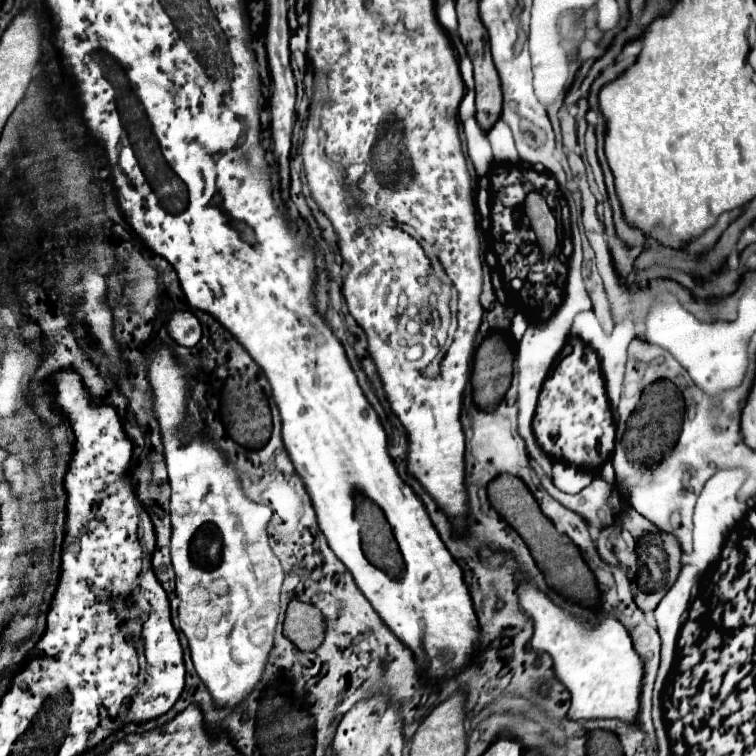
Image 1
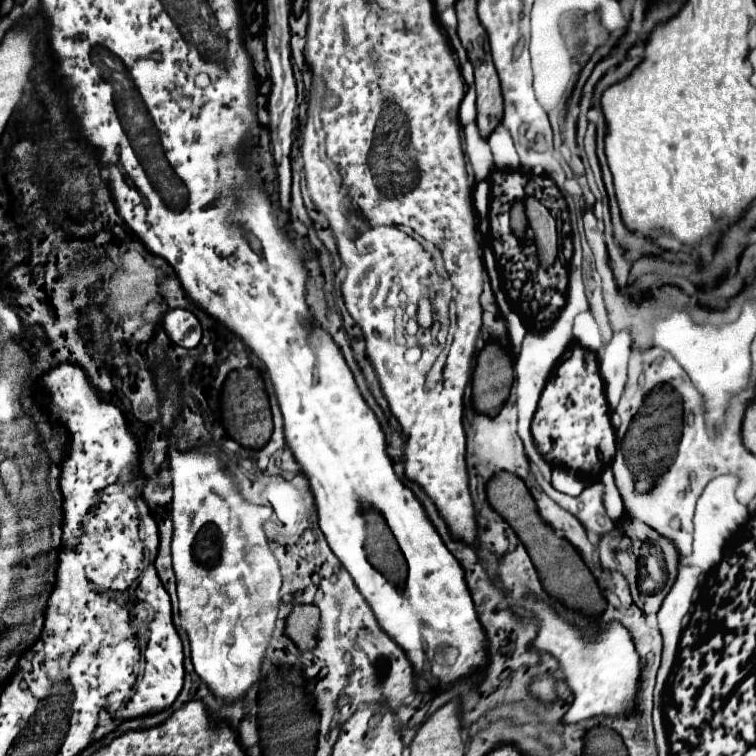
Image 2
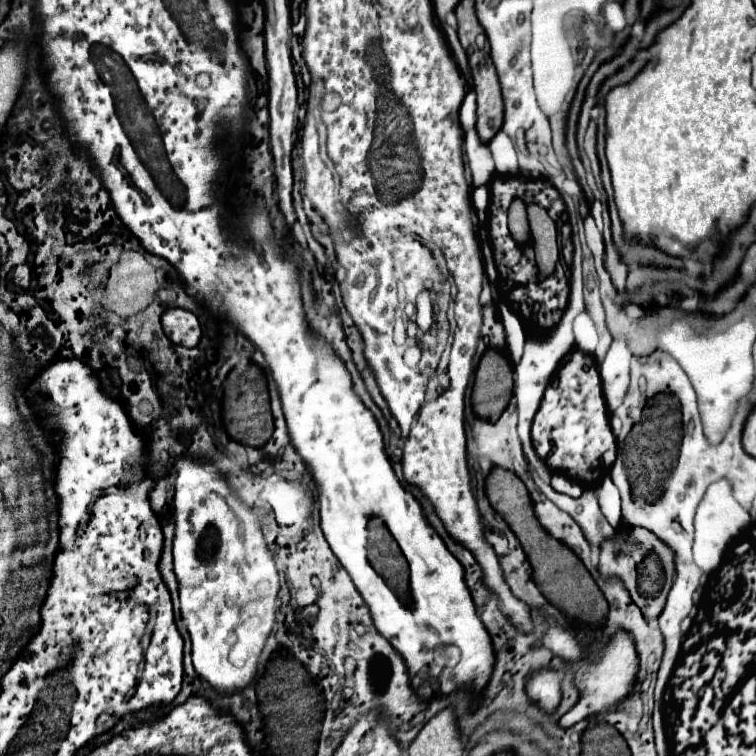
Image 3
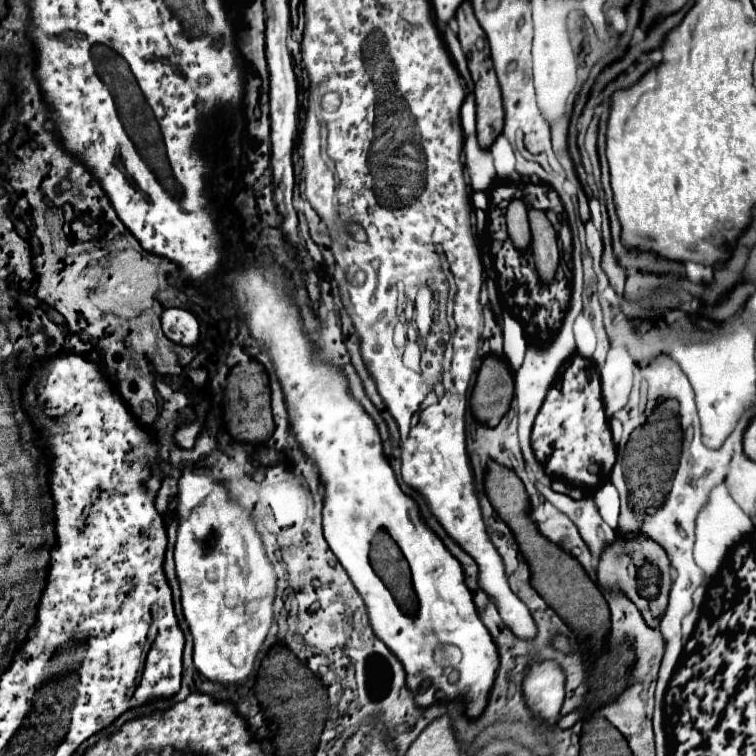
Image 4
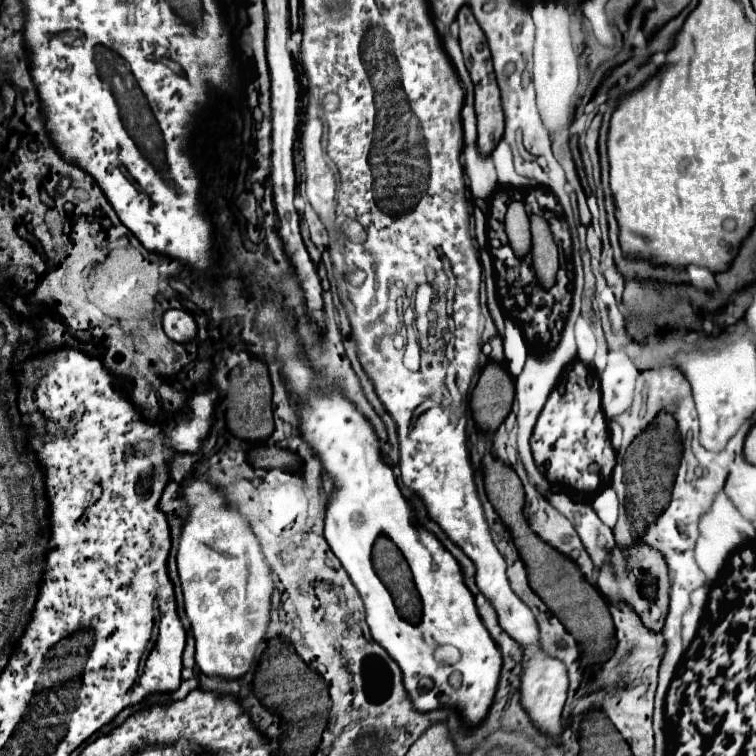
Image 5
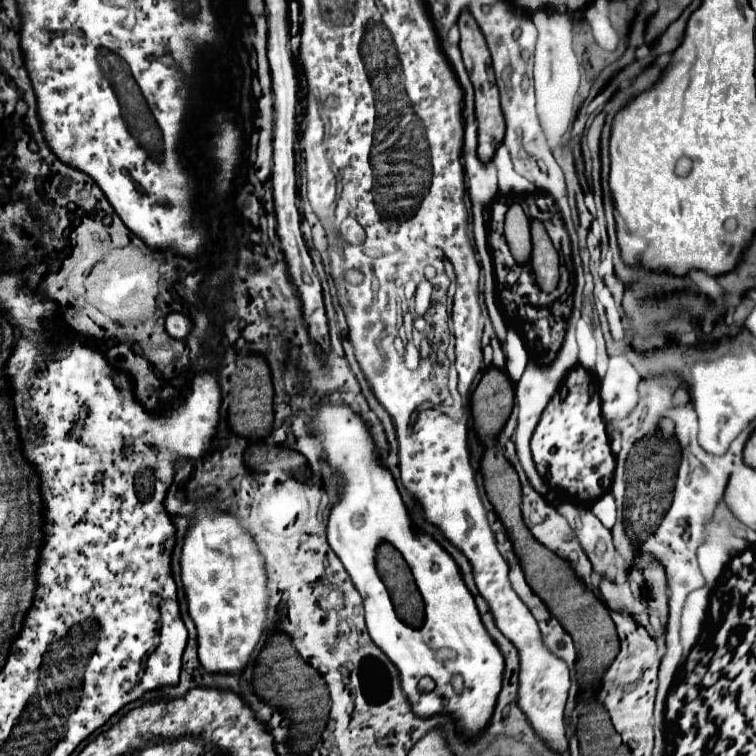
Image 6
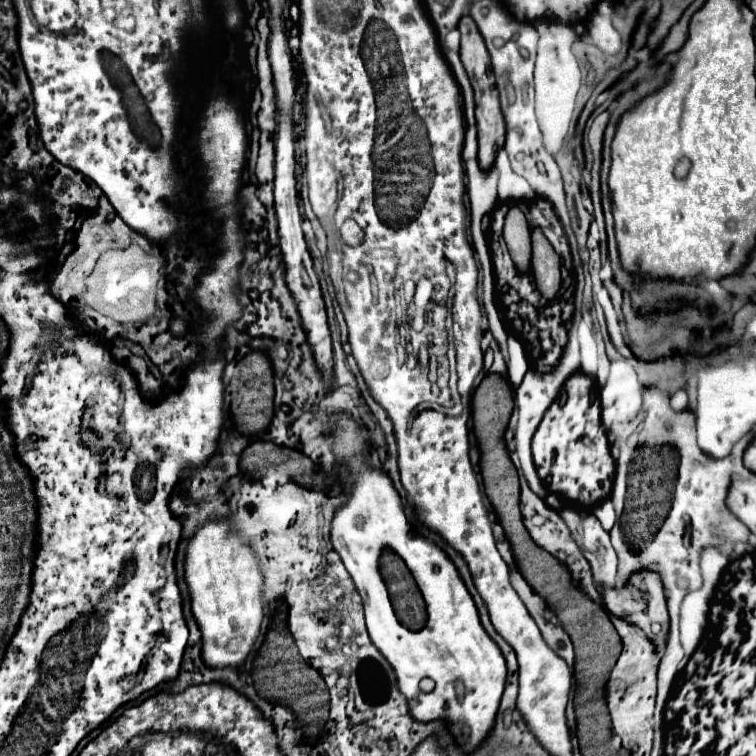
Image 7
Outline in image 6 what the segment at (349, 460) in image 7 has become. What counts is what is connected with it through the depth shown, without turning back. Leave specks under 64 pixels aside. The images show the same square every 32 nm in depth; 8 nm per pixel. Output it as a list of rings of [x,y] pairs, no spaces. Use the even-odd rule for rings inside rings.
[[[316,402],[312,406],[312,416],[310,416],[310,434],[312,438],[320,440],[322,450],[326,452],[326,462],[328,466],[342,478],[344,488],[338,492],[338,502],[334,502],[330,516],[328,516],[328,544],[330,548],[336,552],[336,556],[340,558],[340,562],[344,564],[346,572],[350,574],[356,590],[360,592],[362,600],[364,600],[364,608],[366,608],[366,626],[370,632],[370,638],[374,640],[374,644],[378,648],[382,648],[386,652],[386,656],[396,664],[398,672],[400,672],[400,682],[402,682],[402,690],[406,692],[412,710],[426,718],[432,716],[436,712],[450,712],[460,730],[464,730],[466,734],[470,734],[472,738],[488,724],[492,710],[496,706],[496,696],[500,692],[500,684],[502,684],[502,672],[504,672],[504,658],[502,652],[498,650],[498,646],[494,644],[494,640],[490,638],[490,634],[486,632],[482,620],[478,618],[478,608],[474,604],[474,598],[470,594],[470,590],[466,588],[460,570],[454,562],[454,558],[430,536],[430,534],[418,534],[410,522],[410,512],[396,488],[394,476],[390,474],[390,470],[386,466],[382,466],[382,462],[376,456],[376,442],[370,434],[368,424],[362,420],[360,414],[356,414],[348,404],[344,402]],[[381,543],[391,544],[403,557],[411,571],[414,574],[414,581],[422,598],[424,598],[424,624],[420,628],[412,628],[406,622],[402,622],[396,616],[396,610],[386,585],[379,575],[376,568],[377,549]],[[438,648],[454,648],[458,652],[458,656],[454,660],[446,660],[440,662],[436,658],[436,650]],[[454,674],[462,674],[464,678],[464,688],[462,692],[456,692],[450,684]],[[430,676],[436,682],[436,688],[432,692],[420,692],[418,690],[418,682],[420,678]]]

